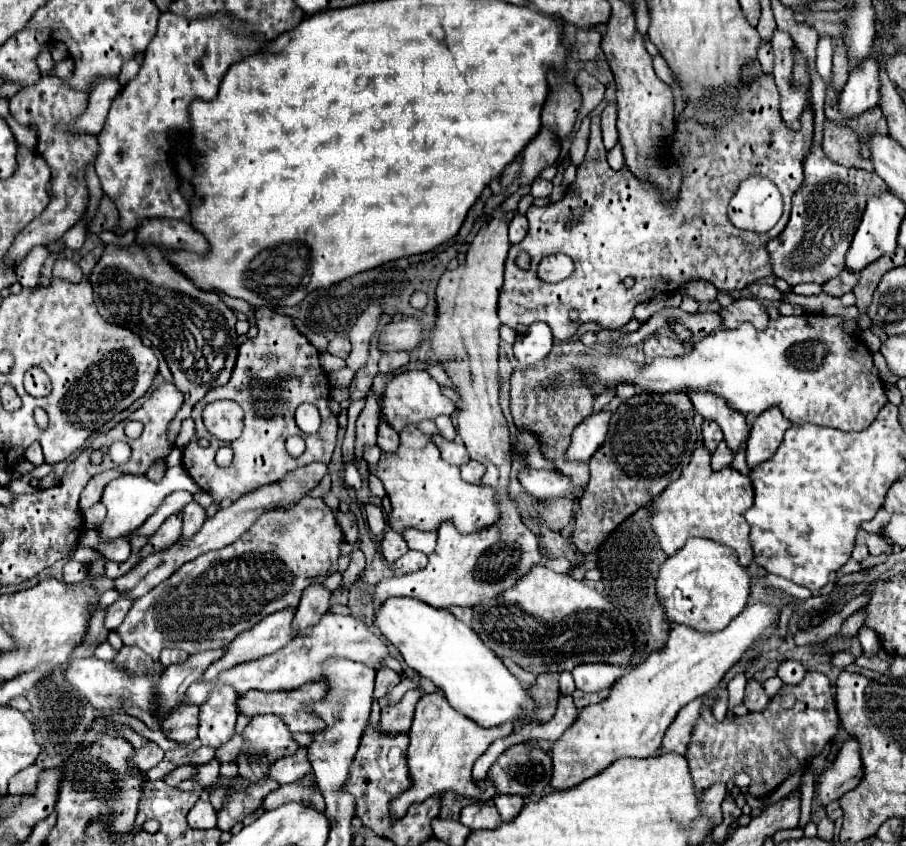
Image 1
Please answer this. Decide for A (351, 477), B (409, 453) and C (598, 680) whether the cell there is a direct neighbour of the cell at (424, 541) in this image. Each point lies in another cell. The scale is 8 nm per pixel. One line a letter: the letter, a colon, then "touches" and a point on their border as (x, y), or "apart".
A: apart
B: touches (418, 529)
C: apart

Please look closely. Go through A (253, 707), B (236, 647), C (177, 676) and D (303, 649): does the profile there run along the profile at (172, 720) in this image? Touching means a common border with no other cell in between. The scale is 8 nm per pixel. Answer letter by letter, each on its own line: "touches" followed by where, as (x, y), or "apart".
A: apart
B: apart
C: touches (174, 708)
D: touches (189, 703)

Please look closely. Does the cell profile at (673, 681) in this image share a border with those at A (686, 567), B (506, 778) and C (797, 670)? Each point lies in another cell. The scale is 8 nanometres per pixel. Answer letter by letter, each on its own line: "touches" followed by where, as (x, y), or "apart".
A: touches (709, 631)
B: touches (551, 767)
C: apart

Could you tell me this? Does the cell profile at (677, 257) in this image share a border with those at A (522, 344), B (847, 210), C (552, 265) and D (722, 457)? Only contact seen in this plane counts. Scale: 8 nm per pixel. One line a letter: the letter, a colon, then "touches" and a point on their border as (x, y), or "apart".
A: touches (540, 322)
B: touches (794, 194)
C: touches (561, 279)
D: apart

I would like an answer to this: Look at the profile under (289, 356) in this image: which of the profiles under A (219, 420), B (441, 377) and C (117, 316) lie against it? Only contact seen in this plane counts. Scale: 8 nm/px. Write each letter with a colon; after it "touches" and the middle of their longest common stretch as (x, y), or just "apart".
A: touches (240, 407)
B: apart
C: touches (224, 384)

